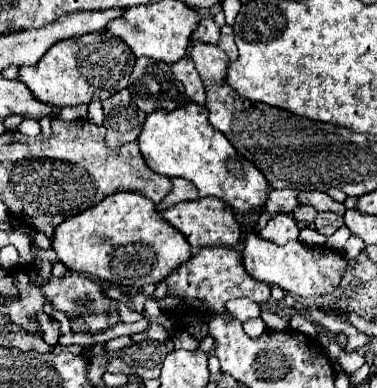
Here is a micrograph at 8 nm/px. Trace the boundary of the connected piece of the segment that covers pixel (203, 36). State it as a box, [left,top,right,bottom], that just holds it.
[194,17,220,43]

